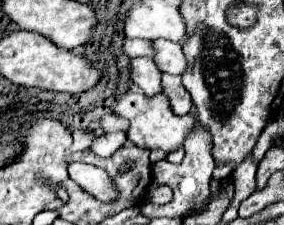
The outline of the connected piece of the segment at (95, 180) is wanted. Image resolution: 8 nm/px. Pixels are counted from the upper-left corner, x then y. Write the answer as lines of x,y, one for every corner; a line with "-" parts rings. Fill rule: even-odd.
73,162
73,164
69,164
69,176
83,190
87,190
89,194
93,194
95,198
99,198
103,202
105,202
105,198
117,198
115,182
101,168
81,164
81,162

